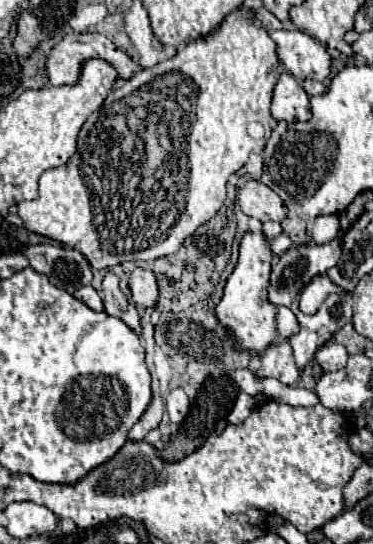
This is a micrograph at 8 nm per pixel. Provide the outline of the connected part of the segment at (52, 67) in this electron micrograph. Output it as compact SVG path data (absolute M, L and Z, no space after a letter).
M69 33L69 35L65 35L65 39L61 39L61 43L57 43L51 49L51 53L47 57L47 65L43 67L43 75L49 81L49 85L77 83L81 63L91 59L91 57L101 57L101 59L109 61L117 69L121 79L129 79L131 75L135 75L139 71L139 67L131 61L131 57L125 55L121 49L117 49L105 35L101 35L101 33Z

